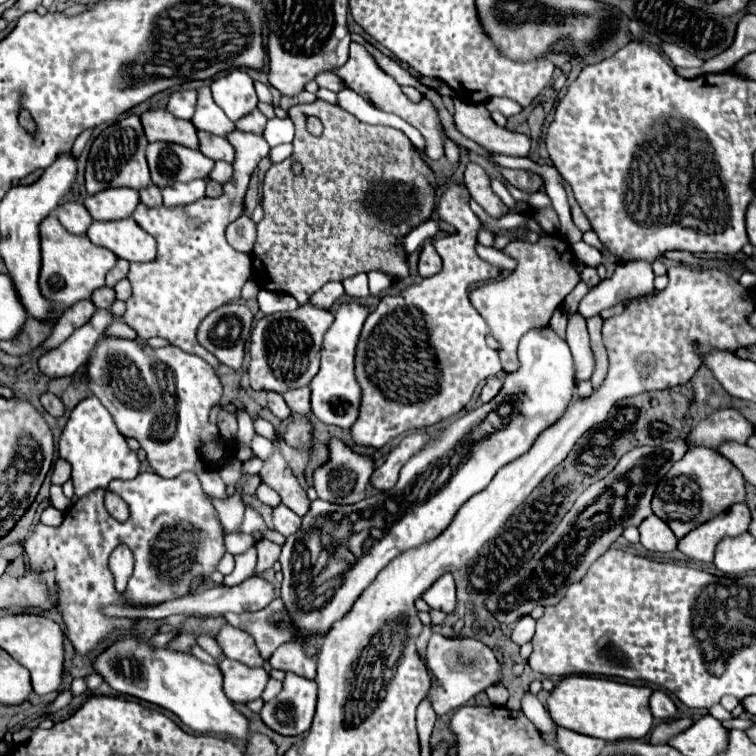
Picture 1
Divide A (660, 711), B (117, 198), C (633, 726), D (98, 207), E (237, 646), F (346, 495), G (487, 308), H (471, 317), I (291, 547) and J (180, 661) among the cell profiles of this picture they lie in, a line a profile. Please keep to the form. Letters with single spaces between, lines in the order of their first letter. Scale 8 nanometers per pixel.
A
B D
C
E
F
G
H
I
J

